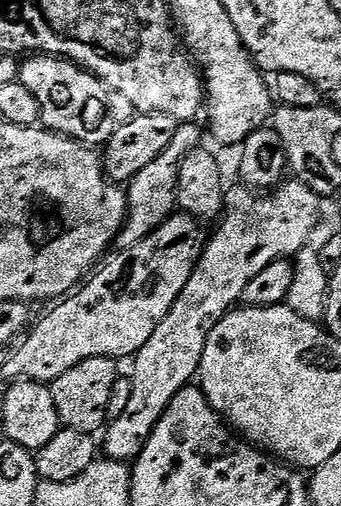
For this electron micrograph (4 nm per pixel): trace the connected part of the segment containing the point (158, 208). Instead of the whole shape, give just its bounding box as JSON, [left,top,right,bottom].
[118,122,201,248]

